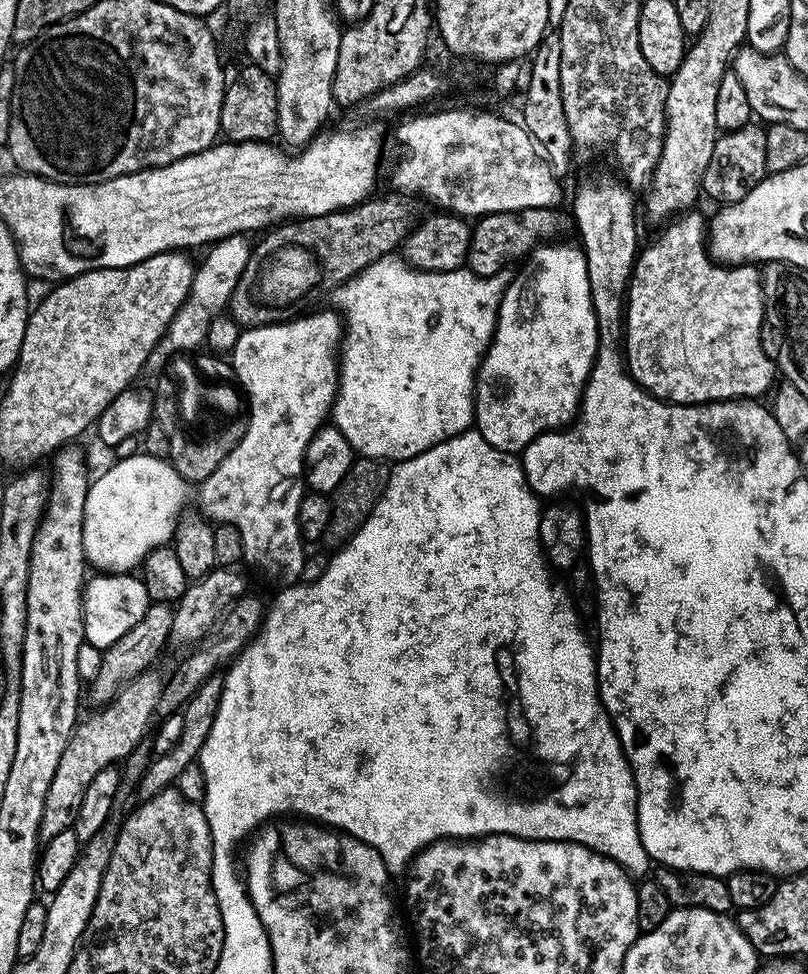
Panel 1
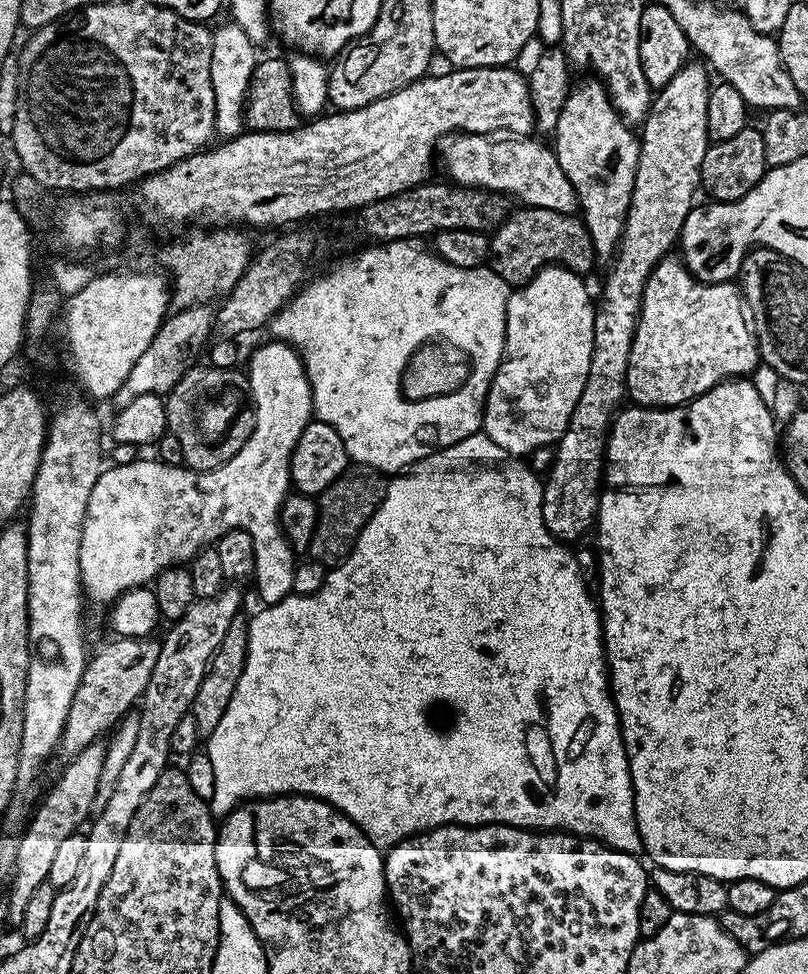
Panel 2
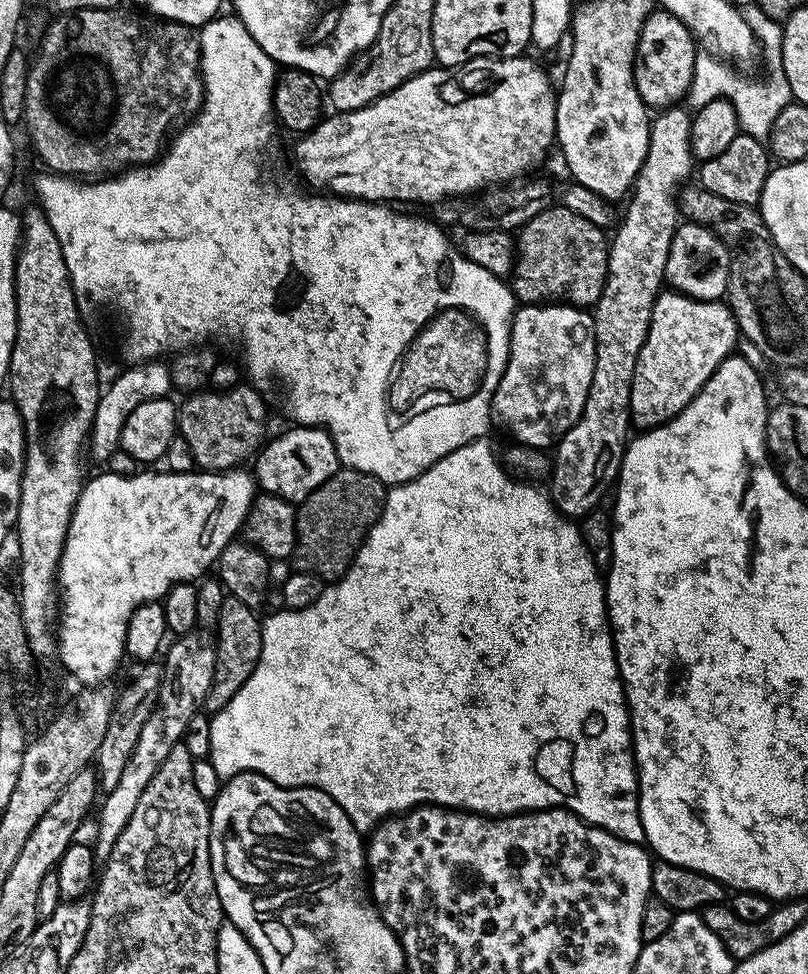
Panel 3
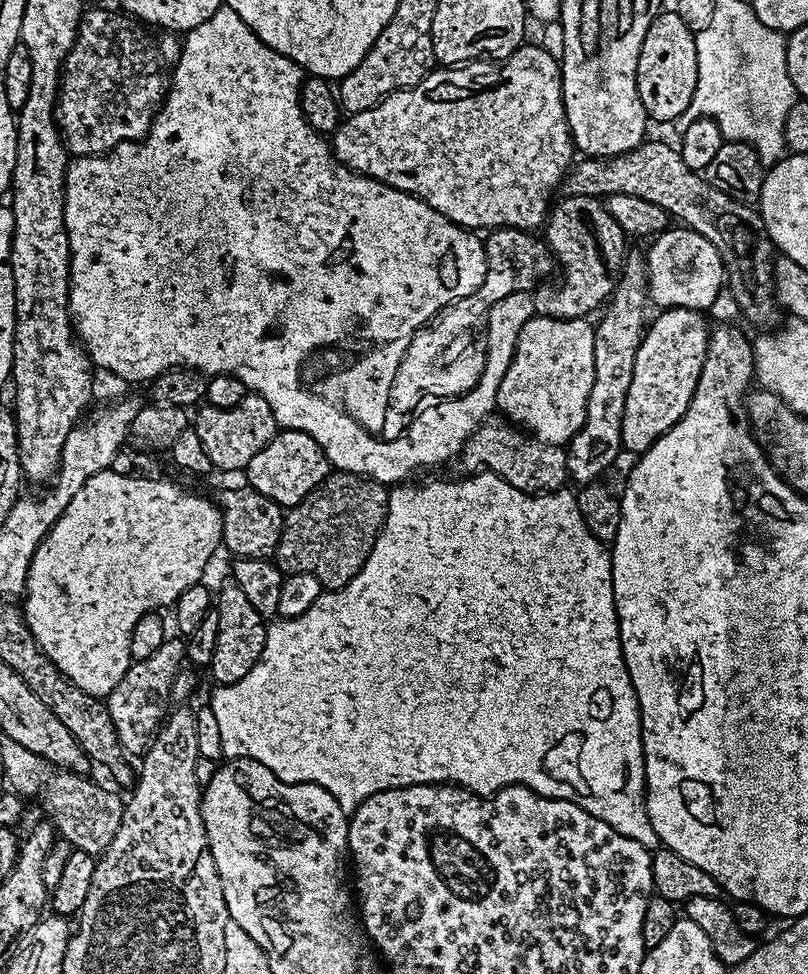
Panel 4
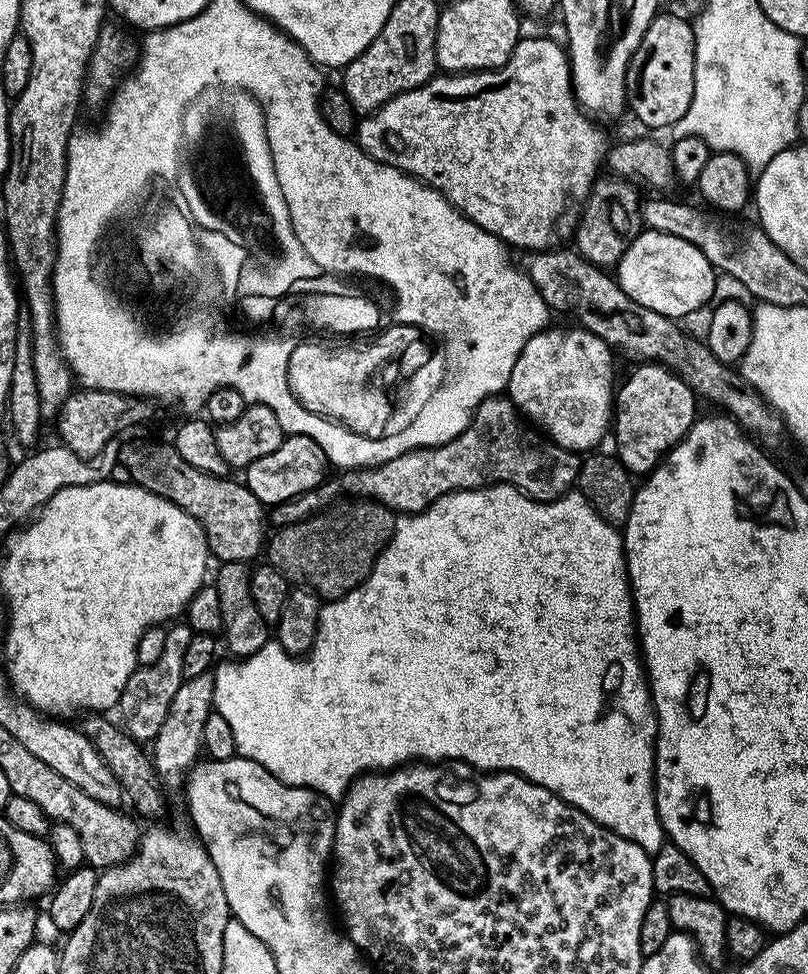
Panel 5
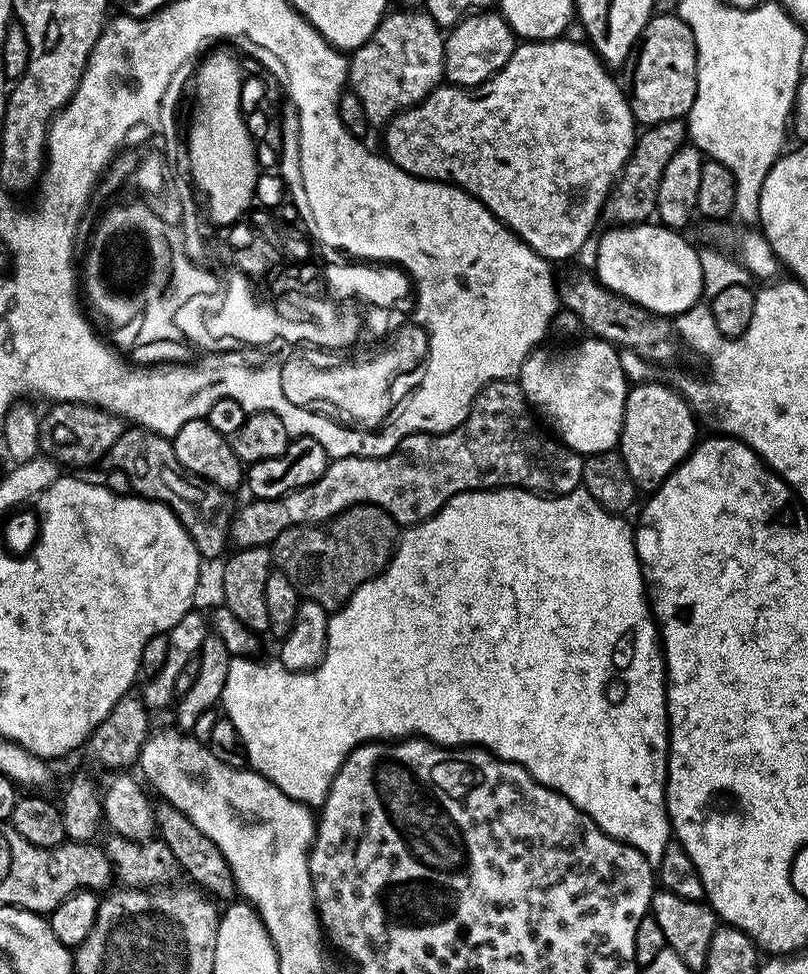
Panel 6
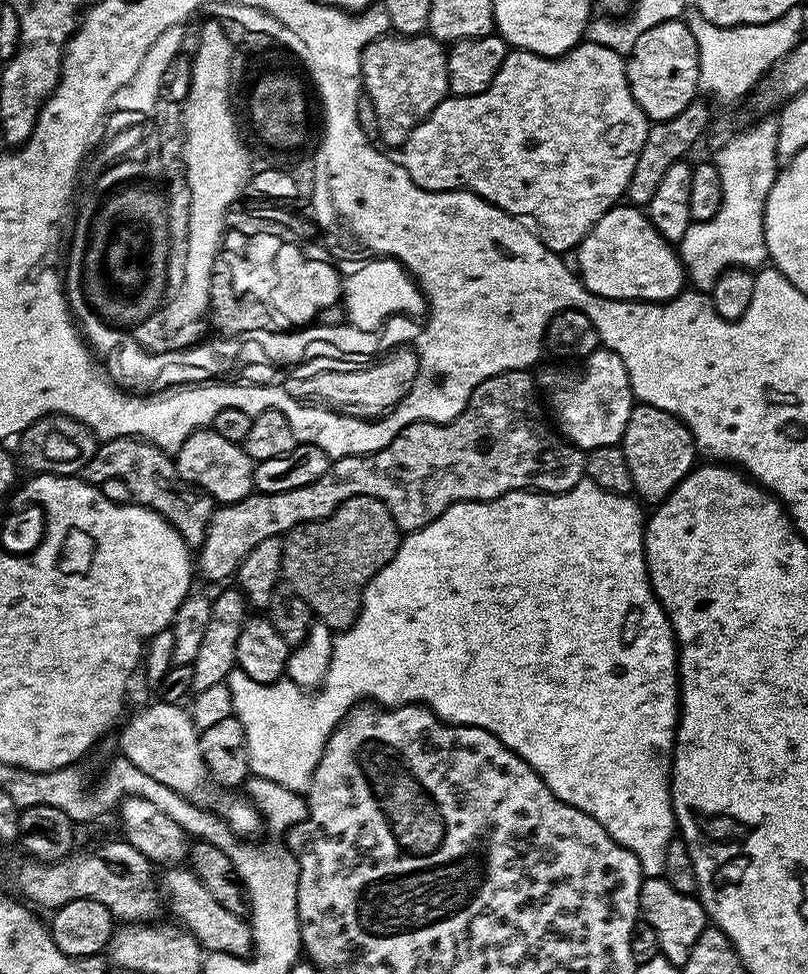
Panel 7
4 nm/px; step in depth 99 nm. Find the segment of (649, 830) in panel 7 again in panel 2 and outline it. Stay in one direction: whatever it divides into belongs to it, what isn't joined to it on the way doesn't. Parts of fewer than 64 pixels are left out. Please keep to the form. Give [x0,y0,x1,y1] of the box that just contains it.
[206,434,644,854]

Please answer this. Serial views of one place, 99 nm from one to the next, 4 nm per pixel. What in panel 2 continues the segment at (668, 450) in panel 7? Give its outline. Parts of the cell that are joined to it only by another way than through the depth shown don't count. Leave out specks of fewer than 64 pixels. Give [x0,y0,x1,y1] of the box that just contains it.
[626,254,760,408]

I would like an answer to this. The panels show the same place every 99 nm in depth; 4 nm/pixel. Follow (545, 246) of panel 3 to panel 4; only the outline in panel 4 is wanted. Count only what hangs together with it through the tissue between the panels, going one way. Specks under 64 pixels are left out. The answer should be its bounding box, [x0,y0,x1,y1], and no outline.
[534,196,626,320]

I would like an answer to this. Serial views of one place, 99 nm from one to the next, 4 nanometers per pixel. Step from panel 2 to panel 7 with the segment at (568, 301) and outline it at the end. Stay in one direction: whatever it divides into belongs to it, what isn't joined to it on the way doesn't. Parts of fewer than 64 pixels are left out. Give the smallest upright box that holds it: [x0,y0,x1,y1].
[538,346,634,450]

